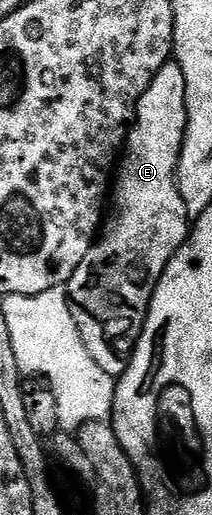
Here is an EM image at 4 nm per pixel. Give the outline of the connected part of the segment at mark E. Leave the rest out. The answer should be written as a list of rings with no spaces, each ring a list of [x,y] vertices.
[[[174,60],[163,65],[161,72],[157,72],[157,76],[153,76],[153,84],[149,84],[149,88],[145,92],[145,96],[141,96],[139,107],[135,113],[135,123],[131,126],[131,133],[127,136],[127,144],[125,153],[117,167],[117,181],[113,186],[113,206],[115,202],[115,211],[110,211],[109,221],[106,223],[105,229],[98,235],[97,241],[91,247],[89,256],[85,256],[85,260],[81,260],[81,268],[77,268],[77,272],[73,272],[69,283],[69,298],[76,307],[79,306],[95,321],[97,329],[103,333],[103,338],[107,341],[107,346],[103,346],[97,350],[97,361],[104,370],[112,375],[122,375],[125,369],[124,359],[119,359],[115,354],[130,355],[134,351],[135,345],[139,342],[139,334],[143,330],[143,325],[147,323],[147,313],[151,310],[151,301],[155,295],[157,284],[161,280],[161,276],[165,272],[165,268],[169,264],[169,260],[173,260],[173,256],[183,247],[183,243],[187,241],[193,226],[189,219],[189,211],[187,209],[184,194],[179,186],[179,162],[182,160],[183,145],[187,139],[187,84],[185,72],[181,68],[181,64]]]

